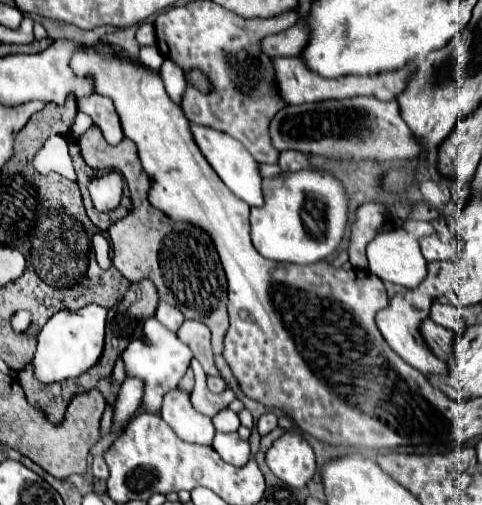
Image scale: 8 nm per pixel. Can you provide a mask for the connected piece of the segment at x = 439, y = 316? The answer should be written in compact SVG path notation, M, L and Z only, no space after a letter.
M434 303L432 305L432 311L430 311L430 319L446 329L452 329L456 335L464 335L466 331L466 325L462 321L462 315L460 311L454 307L454 305L444 305L444 303Z

